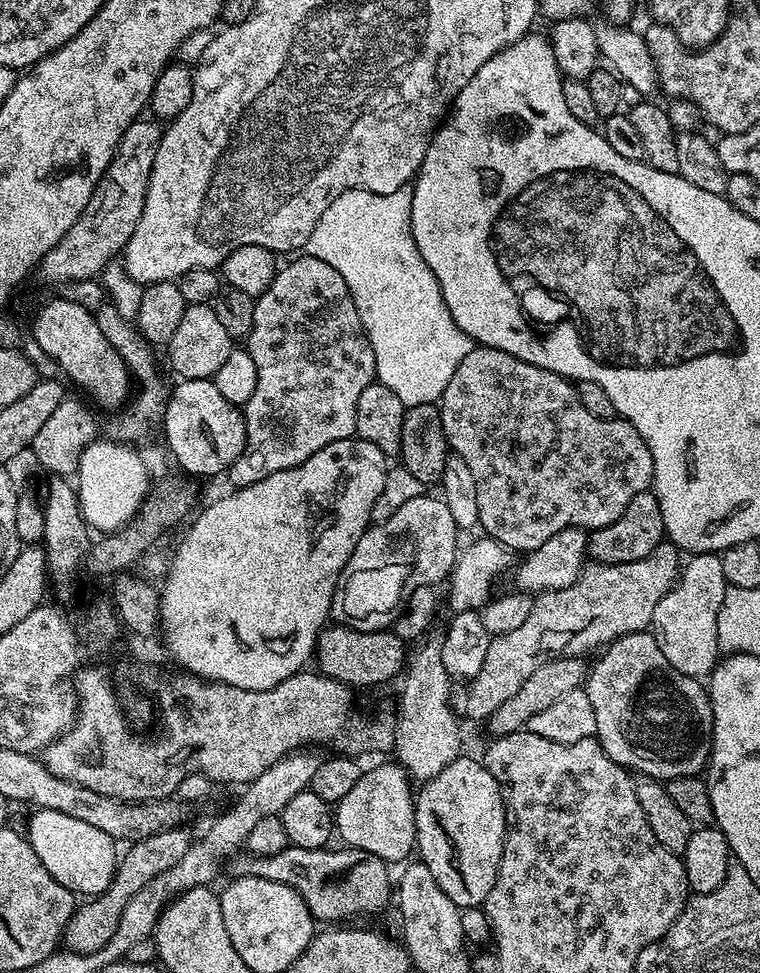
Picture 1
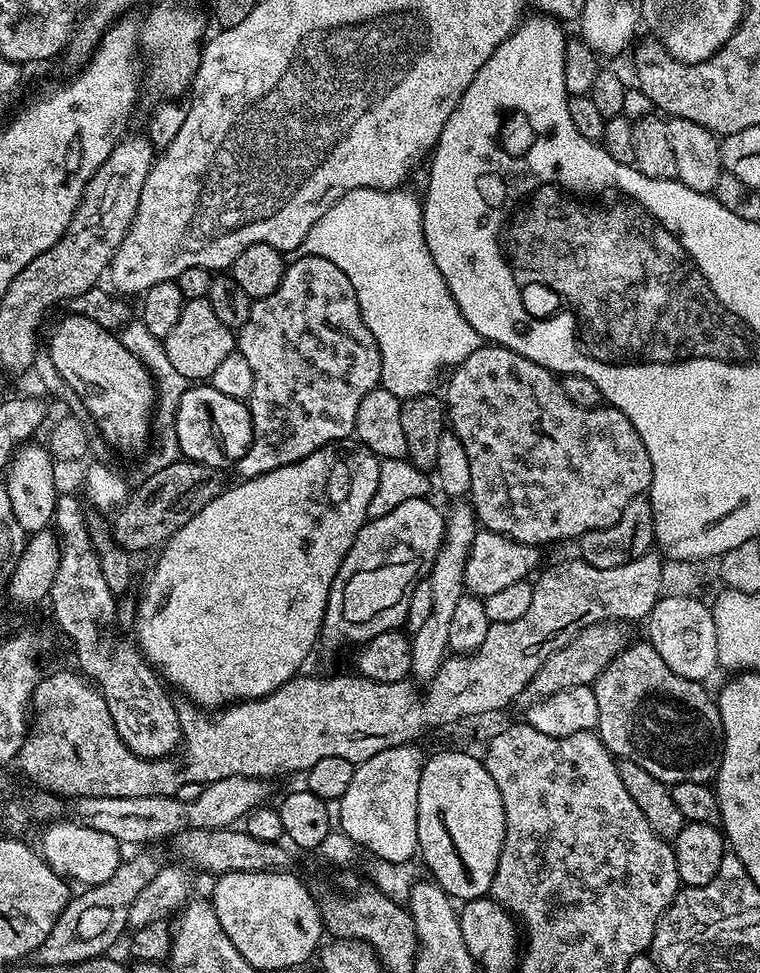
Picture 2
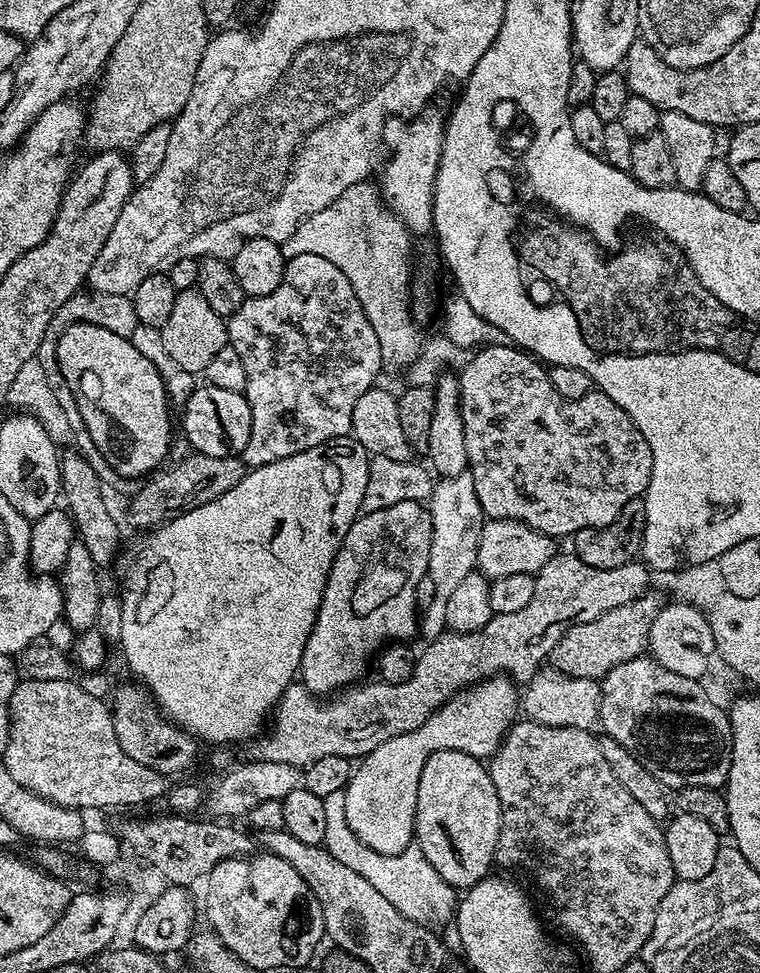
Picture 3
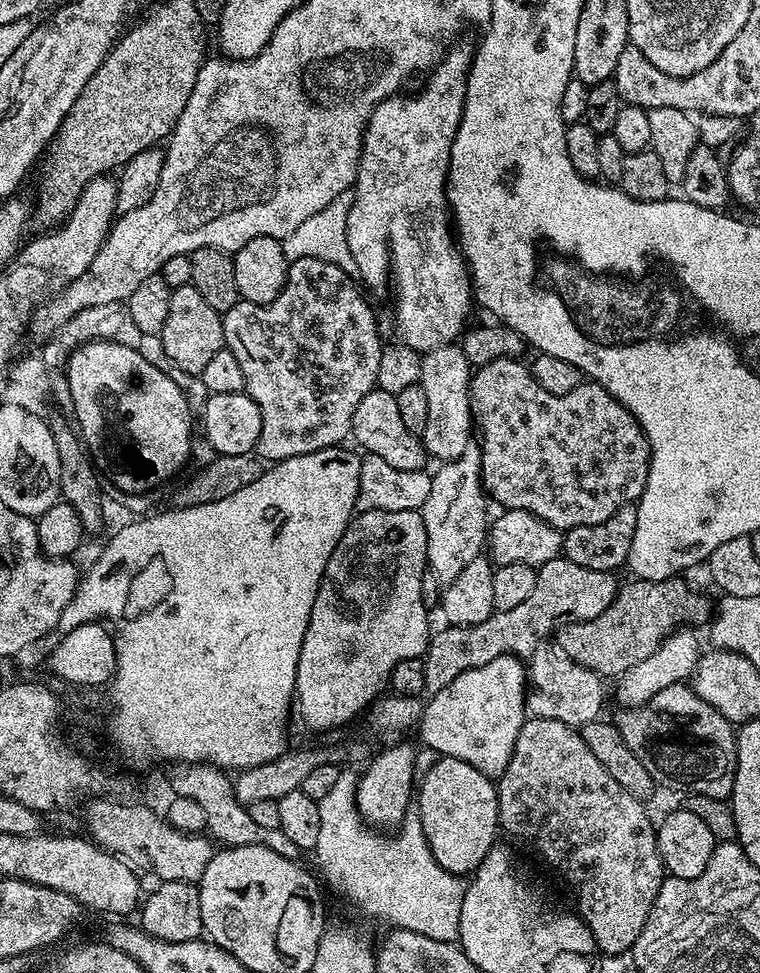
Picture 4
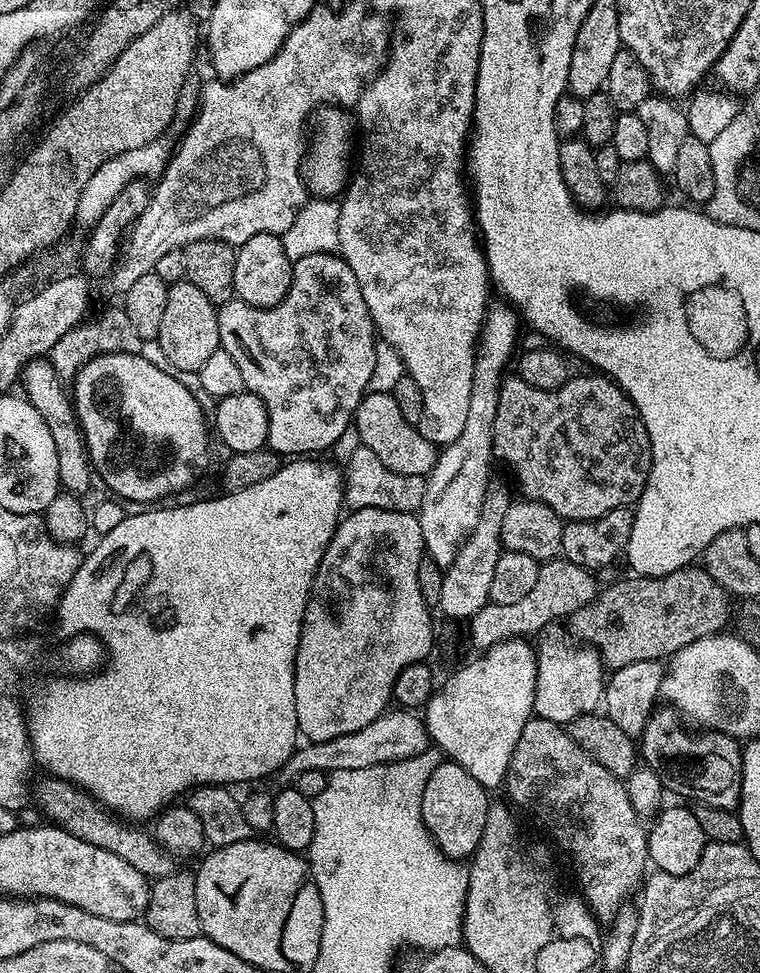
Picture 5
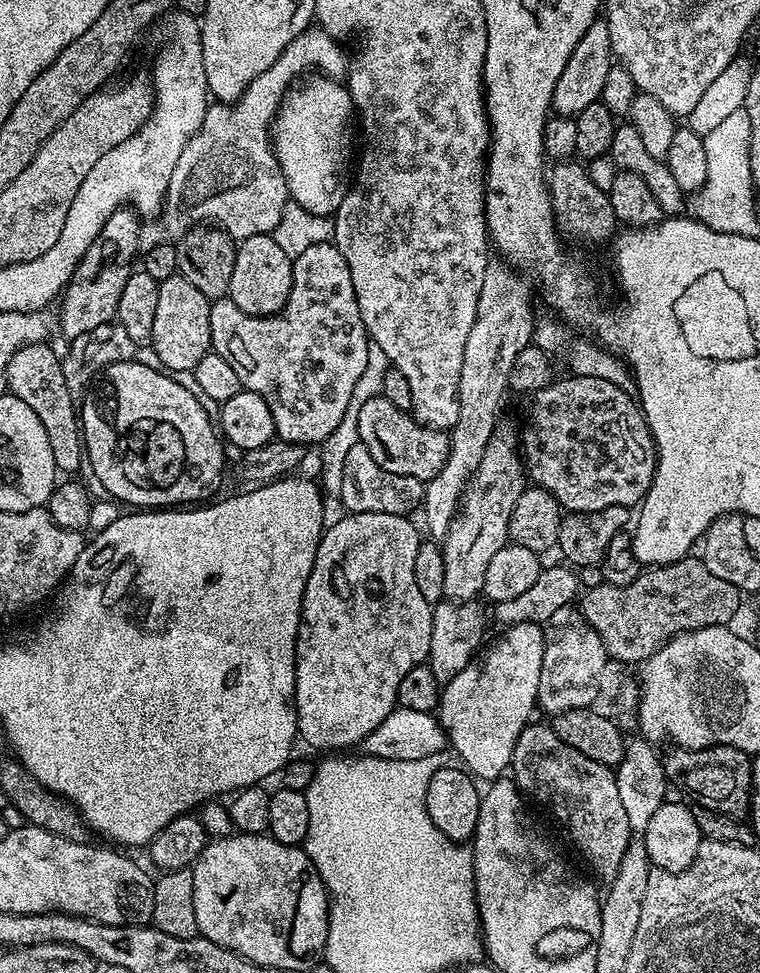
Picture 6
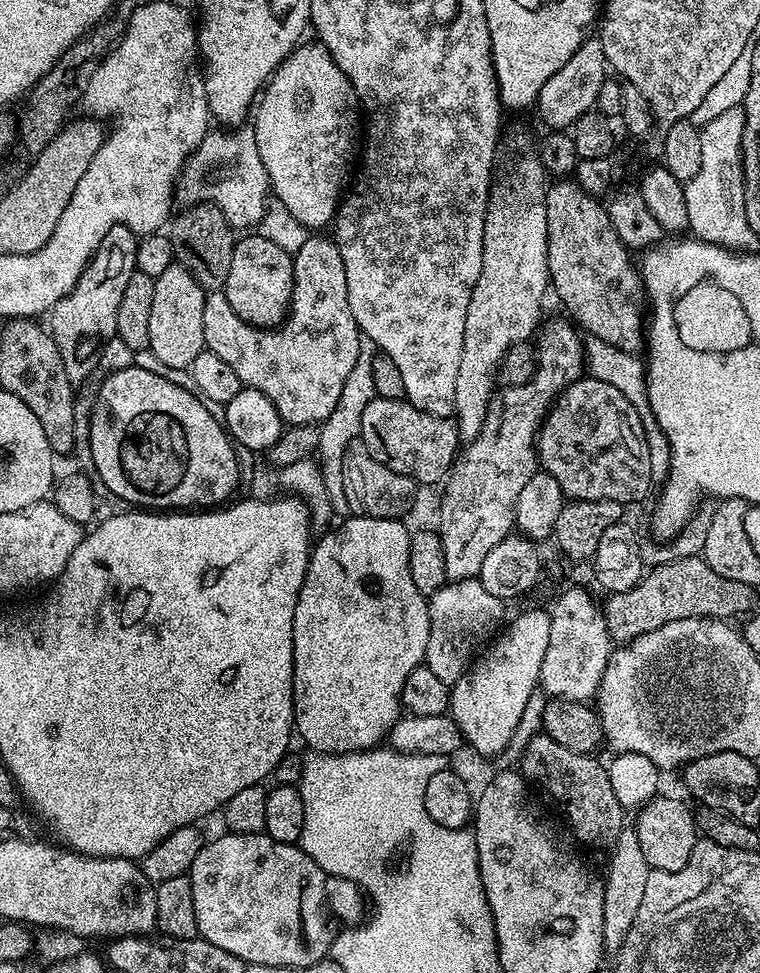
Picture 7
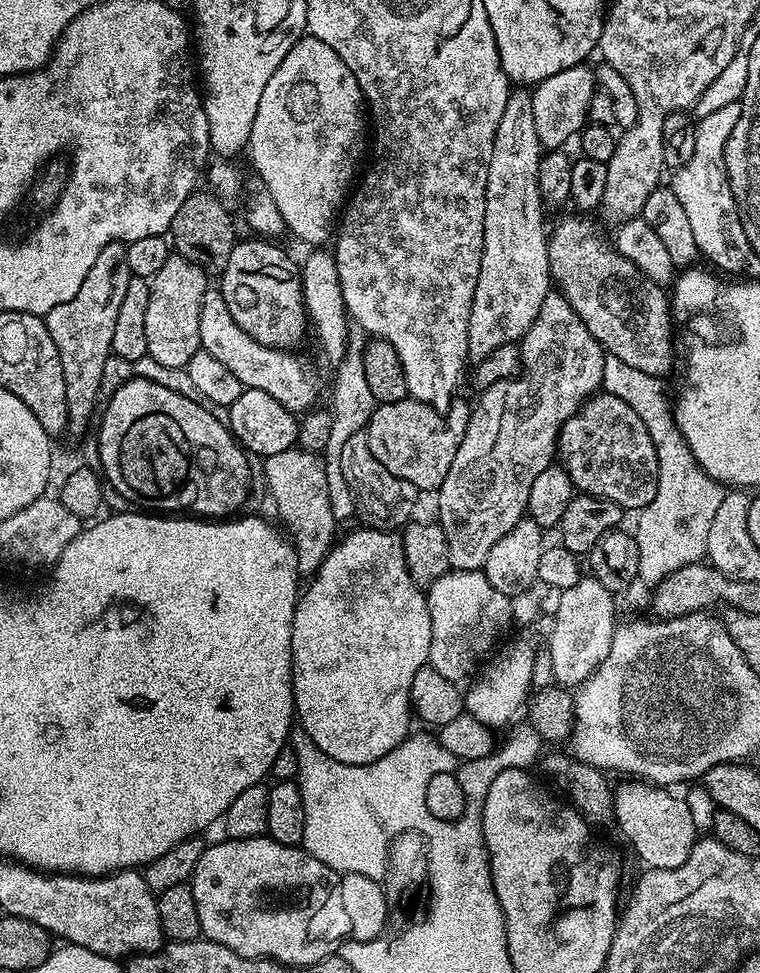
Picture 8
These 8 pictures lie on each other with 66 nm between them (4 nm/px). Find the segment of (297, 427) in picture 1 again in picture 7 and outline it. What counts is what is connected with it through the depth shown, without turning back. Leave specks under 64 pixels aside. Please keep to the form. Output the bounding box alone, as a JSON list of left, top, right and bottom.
[202,234,362,426]

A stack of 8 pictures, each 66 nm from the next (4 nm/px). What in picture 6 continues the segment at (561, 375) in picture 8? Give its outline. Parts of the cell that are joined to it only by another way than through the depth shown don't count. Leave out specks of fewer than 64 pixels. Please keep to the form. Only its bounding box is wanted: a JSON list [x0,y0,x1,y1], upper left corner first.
[442,422,526,602]

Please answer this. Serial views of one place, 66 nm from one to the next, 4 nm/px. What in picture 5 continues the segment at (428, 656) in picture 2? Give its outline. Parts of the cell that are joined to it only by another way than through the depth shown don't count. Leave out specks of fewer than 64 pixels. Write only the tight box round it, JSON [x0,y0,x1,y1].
[418,303,522,570]

